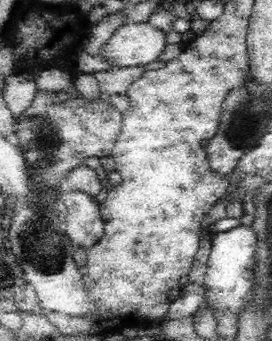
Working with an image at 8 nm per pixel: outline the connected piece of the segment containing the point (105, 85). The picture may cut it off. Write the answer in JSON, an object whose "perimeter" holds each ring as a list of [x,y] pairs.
{"perimeter":[[[150,64],[131,66],[128,68],[110,67],[105,71],[93,73],[100,86],[100,99],[108,100],[111,94],[125,94],[125,90],[138,80]]]}

